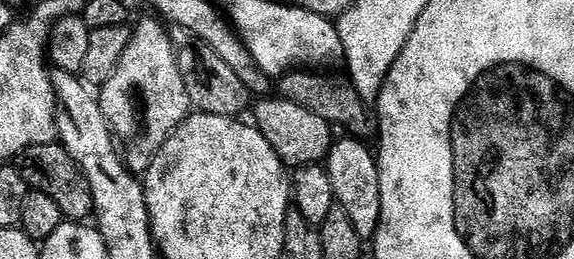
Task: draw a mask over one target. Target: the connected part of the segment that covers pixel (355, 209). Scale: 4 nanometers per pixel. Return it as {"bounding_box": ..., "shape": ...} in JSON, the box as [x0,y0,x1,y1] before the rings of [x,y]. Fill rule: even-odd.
{"bounding_box":[325,136,381,240],"shape":[[[352,136],[332,141],[325,165],[329,172],[329,180],[333,184],[333,192],[337,205],[345,210],[349,220],[353,222],[358,236],[363,240],[374,239],[381,220],[381,180],[379,179],[379,163],[376,155],[367,147],[366,141]]]}

